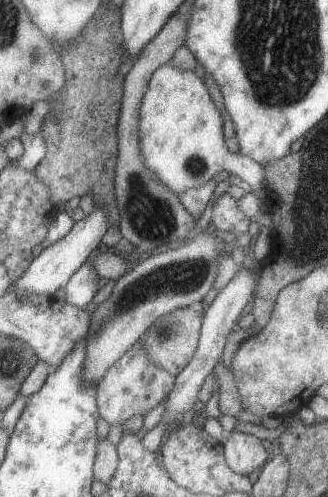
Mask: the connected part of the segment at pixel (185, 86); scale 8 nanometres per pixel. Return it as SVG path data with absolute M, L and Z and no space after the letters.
M170 62L160 67L152 76L149 82L147 93L141 100L140 112L140 140L141 154L145 165L151 169L158 180L164 183L177 195L188 193L191 187L198 188L213 179L219 172L226 172L238 175L244 186L254 191L261 200L263 211L268 214L266 208L266 175L261 164L253 158L243 155L240 152L232 153L224 143L224 132L222 131L223 119L216 104L210 98L210 94L204 82L194 71L181 71Z

